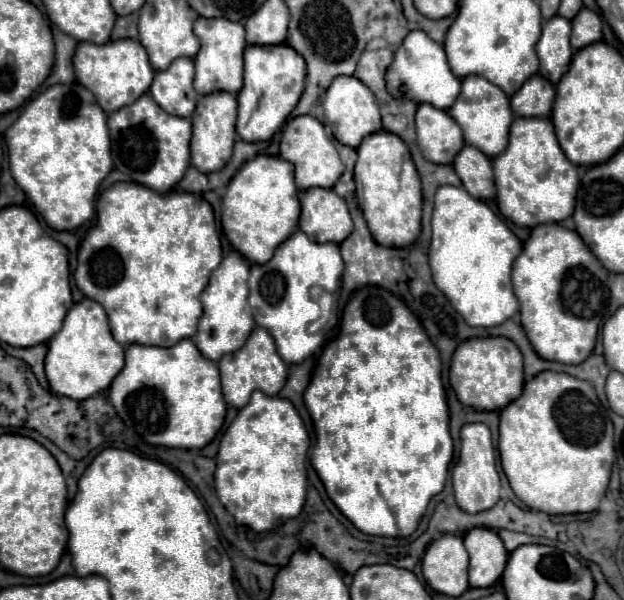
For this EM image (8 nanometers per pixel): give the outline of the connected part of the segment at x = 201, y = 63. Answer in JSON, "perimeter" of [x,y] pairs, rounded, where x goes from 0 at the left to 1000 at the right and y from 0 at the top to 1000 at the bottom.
{"perimeter":[[[316,30],[313,60],[322,70],[322,83],[313,93],[313,150],[329,160],[338,153],[380,157],[389,143],[389,83],[393,83],[393,47],[383,37],[364,30]]]}

